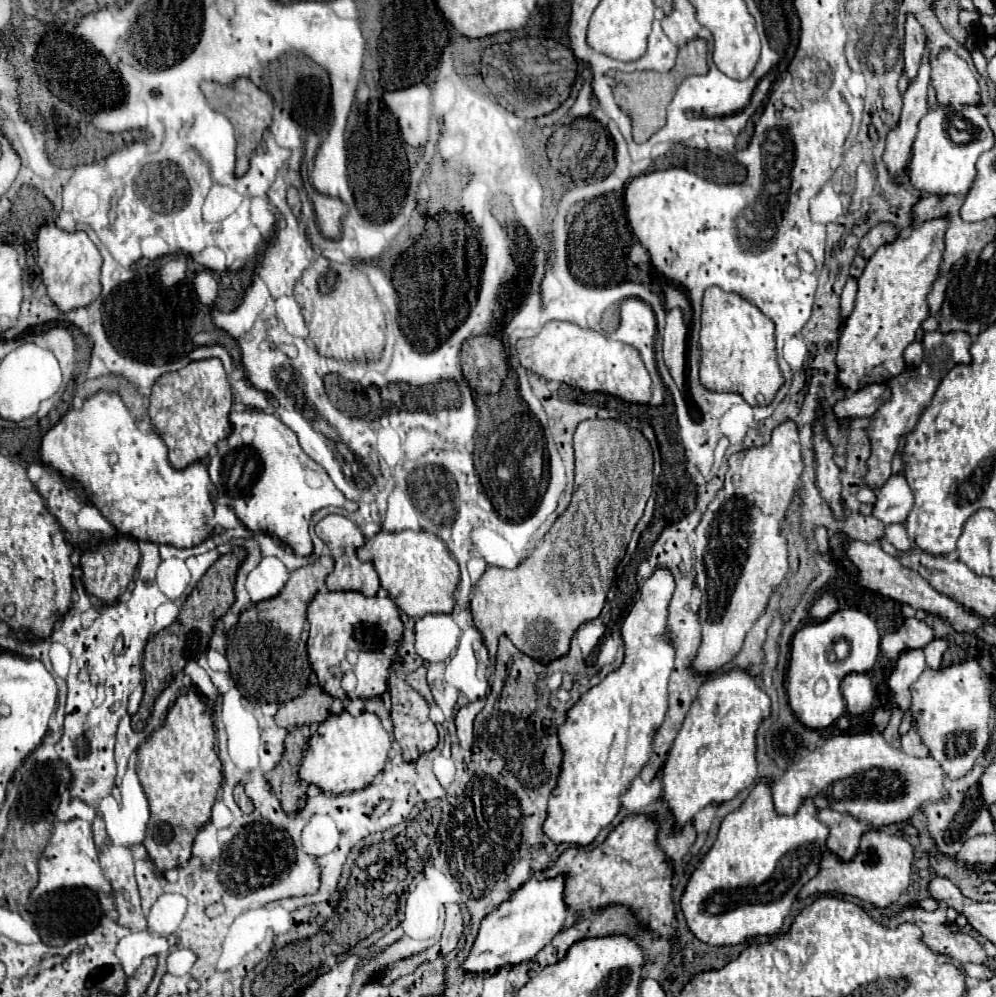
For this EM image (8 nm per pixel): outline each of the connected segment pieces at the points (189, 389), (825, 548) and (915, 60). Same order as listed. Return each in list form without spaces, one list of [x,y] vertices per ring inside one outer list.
[[[219,359],[193,361],[179,371],[165,373],[153,385],[149,403],[151,425],[163,437],[169,449],[169,461],[175,469],[185,469],[187,465],[205,459],[215,443],[231,433],[231,405],[231,387]]]
[[[817,527],[815,529],[815,541],[817,541],[817,549],[819,553],[829,553],[829,535],[827,535],[827,529],[825,527]]]
[[[907,15],[903,55],[905,55],[905,73],[909,75],[909,79],[913,79],[917,75],[923,51],[925,51],[925,33],[923,33],[919,21],[913,15]]]

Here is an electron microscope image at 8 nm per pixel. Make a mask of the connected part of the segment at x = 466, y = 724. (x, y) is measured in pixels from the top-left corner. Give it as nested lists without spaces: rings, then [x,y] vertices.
[[[479,699],[475,703],[469,703],[465,707],[459,709],[457,717],[455,717],[455,725],[457,725],[457,737],[463,749],[467,751],[475,751],[475,739],[473,739],[473,721],[477,717],[477,713],[483,709],[485,701]]]

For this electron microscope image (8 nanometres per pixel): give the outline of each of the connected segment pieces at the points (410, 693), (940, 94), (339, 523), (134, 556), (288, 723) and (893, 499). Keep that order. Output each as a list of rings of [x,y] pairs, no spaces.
[[[395,673],[389,677],[389,693],[391,693],[391,701],[393,701],[391,719],[393,719],[393,725],[395,725],[395,739],[403,749],[403,759],[407,763],[415,763],[419,759],[419,755],[431,751],[439,741],[437,727],[429,719],[429,705],[411,685],[407,685]]]
[[[945,49],[933,59],[931,67],[931,79],[939,105],[951,105],[953,109],[979,105],[979,83],[961,57]]]
[[[327,515],[325,519],[321,519],[315,525],[315,533],[329,547],[331,557],[335,559],[335,569],[327,577],[327,589],[329,591],[357,591],[357,593],[363,593],[367,597],[373,597],[379,589],[379,577],[373,569],[373,563],[361,563],[355,555],[357,547],[361,547],[365,543],[365,537],[361,535],[359,527],[343,515]]]
[[[119,537],[115,541],[107,541],[97,547],[89,547],[89,551],[81,555],[85,591],[97,597],[99,601],[103,601],[105,605],[113,605],[119,599],[119,595],[125,593],[127,585],[133,581],[133,573],[137,569],[139,559],[141,559],[141,553],[139,553],[137,541],[127,537]]]
[[[313,685],[307,687],[307,691],[301,697],[295,697],[295,701],[281,705],[275,715],[275,721],[285,729],[323,723],[331,713],[331,703],[333,699],[327,693],[323,693],[319,685]]]
[[[893,473],[883,487],[877,489],[877,503],[873,509],[873,515],[881,519],[883,523],[905,523],[907,515],[913,507],[913,493],[907,485],[905,473]]]

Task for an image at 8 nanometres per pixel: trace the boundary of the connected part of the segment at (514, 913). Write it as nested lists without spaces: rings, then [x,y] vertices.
[[[557,875],[553,879],[531,877],[527,883],[523,883],[509,901],[499,905],[499,909],[483,919],[463,969],[469,973],[493,973],[505,965],[519,965],[533,959],[537,951],[551,943],[569,917],[569,907],[563,901],[563,889],[565,875]]]

